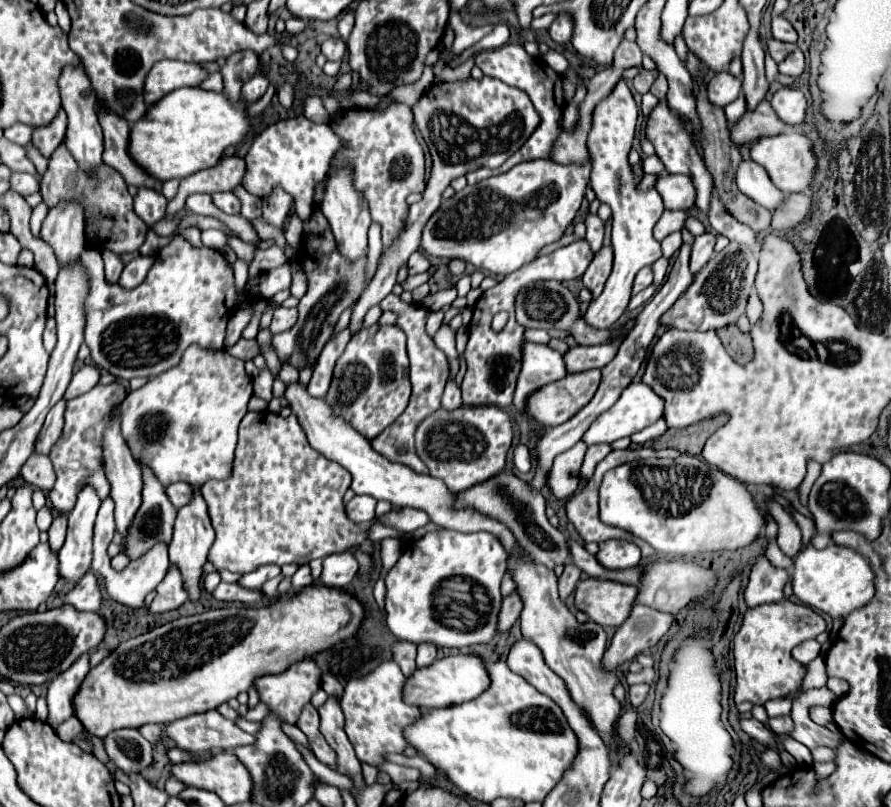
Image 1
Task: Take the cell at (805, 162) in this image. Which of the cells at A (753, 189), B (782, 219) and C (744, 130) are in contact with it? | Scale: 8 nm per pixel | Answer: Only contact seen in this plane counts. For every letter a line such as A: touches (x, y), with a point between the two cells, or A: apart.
A: touches (768, 176)
B: touches (798, 192)
C: touches (770, 135)

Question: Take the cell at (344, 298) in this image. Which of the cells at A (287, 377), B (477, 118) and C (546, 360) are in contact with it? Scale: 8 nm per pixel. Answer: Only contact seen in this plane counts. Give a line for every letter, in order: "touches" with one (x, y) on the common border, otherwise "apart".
A: touches (291, 365)
B: touches (362, 293)
C: apart

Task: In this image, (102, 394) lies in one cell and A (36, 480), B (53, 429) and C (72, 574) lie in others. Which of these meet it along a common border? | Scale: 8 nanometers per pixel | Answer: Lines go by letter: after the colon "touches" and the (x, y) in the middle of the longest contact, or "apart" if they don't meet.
A: touches (54, 473)
B: touches (62, 427)
C: touches (78, 492)

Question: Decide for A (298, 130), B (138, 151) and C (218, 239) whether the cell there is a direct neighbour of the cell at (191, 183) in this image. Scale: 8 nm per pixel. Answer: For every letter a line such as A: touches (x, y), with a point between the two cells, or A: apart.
A: touches (245, 172)
B: touches (202, 169)
C: apart

